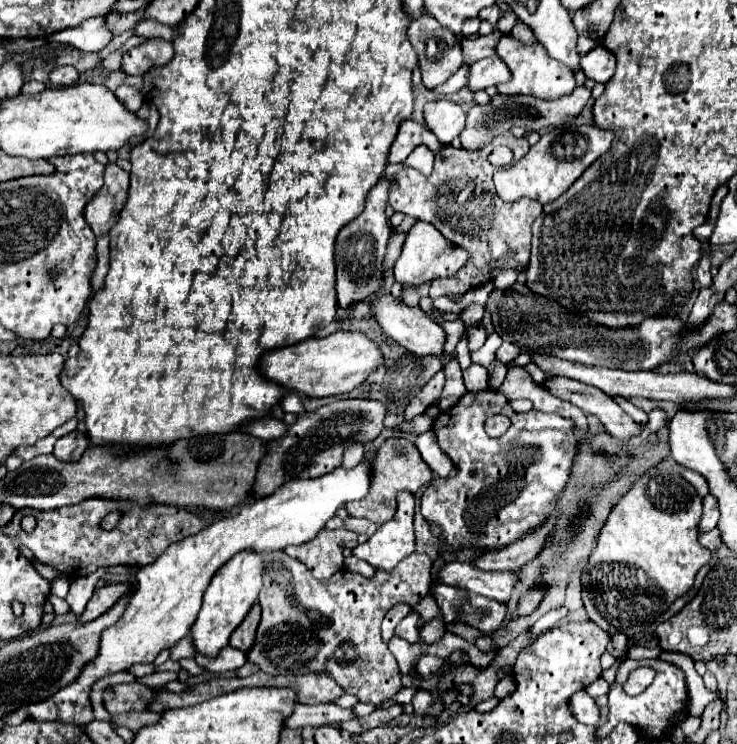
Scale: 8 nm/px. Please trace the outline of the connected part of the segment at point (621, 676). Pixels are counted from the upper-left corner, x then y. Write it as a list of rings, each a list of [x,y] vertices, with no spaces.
[[[627,658],[627,660],[623,660],[621,664],[619,664],[619,672],[617,672],[617,684],[621,686],[621,684],[625,684],[627,682],[627,678],[629,678],[629,674],[635,670],[635,668],[639,668],[641,664],[639,664],[639,660],[631,660],[631,658]]]

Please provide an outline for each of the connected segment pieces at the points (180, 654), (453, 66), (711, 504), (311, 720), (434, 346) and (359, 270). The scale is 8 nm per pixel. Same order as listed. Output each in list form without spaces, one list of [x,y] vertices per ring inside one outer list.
[[[189,636],[181,638],[181,640],[171,648],[171,660],[173,660],[173,662],[179,662],[179,660],[183,660],[183,658],[193,658],[193,654],[195,654],[195,648],[193,648]]]
[[[427,14],[411,22],[407,36],[419,54],[425,88],[433,90],[445,84],[463,66],[463,54],[455,34],[447,32],[447,28]]]
[[[709,494],[707,498],[703,498],[703,514],[699,520],[699,532],[703,534],[703,532],[713,530],[717,524],[717,518],[719,518],[719,510],[717,510],[715,498]]]
[[[297,704],[295,712],[287,718],[287,726],[289,728],[319,728],[319,726],[335,726],[347,720],[357,718],[357,714],[353,710],[345,710],[337,704],[317,704],[317,706],[305,706],[305,704]]]
[[[381,296],[373,304],[373,312],[375,312],[375,318],[379,320],[379,326],[383,328],[383,332],[389,338],[393,338],[397,344],[405,346],[409,352],[413,352],[417,356],[441,356],[443,354],[447,334],[421,308],[409,308],[405,304],[397,304],[393,296]]]
[[[383,178],[379,180],[369,196],[365,210],[349,222],[345,228],[341,228],[337,242],[335,242],[335,266],[337,266],[337,306],[339,308],[351,308],[353,304],[365,300],[367,296],[373,296],[383,286],[383,274],[385,274],[385,246],[391,234],[391,226],[385,216],[387,206],[387,194],[389,194],[389,182]]]

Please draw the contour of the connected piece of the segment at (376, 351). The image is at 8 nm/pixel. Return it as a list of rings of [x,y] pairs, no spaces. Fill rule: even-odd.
[[[341,330],[327,338],[307,338],[277,352],[267,352],[259,362],[259,368],[263,368],[267,378],[279,382],[283,388],[303,392],[309,398],[329,398],[359,388],[369,378],[369,372],[383,364],[385,358],[377,342],[361,332]]]

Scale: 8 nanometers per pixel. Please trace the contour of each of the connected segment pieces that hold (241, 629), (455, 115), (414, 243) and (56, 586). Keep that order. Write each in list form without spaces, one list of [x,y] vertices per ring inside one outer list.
[[[255,602],[249,610],[249,616],[237,626],[237,630],[231,634],[229,638],[229,646],[241,650],[241,652],[249,652],[255,644],[255,632],[257,632],[257,626],[259,626],[259,620],[261,620],[261,608],[259,604]]]
[[[437,100],[425,104],[427,128],[443,142],[449,144],[465,128],[465,112],[451,100]]]
[[[417,220],[407,232],[401,256],[395,262],[395,280],[403,286],[421,286],[425,282],[433,282],[435,278],[449,278],[463,268],[469,258],[471,254],[465,248],[447,240],[433,224]]]
[[[57,574],[53,580],[51,580],[51,594],[59,596],[59,598],[65,598],[69,592],[69,578],[63,576],[63,574]]]

